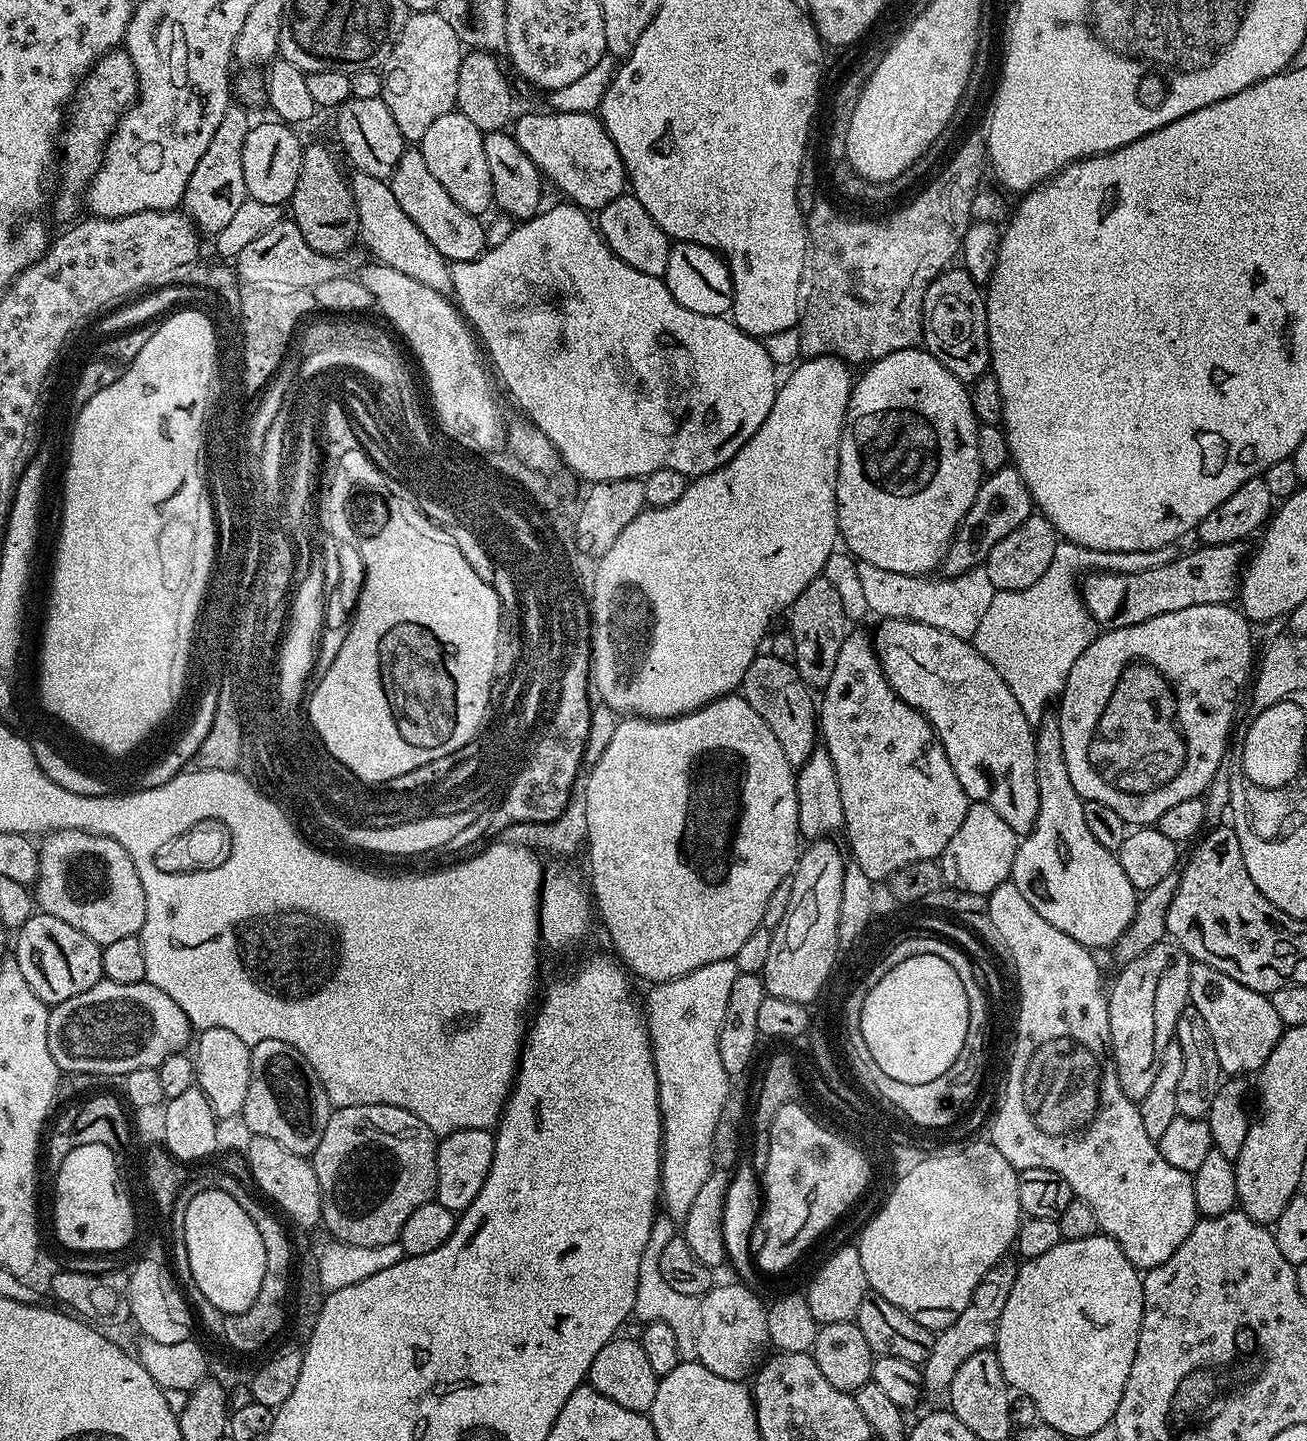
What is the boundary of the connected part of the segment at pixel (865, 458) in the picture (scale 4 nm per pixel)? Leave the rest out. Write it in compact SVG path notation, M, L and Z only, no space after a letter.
M923 347L898 350L894 354L886 354L882 358L871 361L859 373L858 379L852 385L852 397L848 403L848 417L844 420L844 429L840 439L838 454L838 478L836 479L836 526L843 547L857 560L865 560L879 569L892 570L895 574L923 577L941 567L944 555L952 545L956 536L956 527L960 519L968 513L974 498L980 489L982 469L978 458L978 421L972 405L972 393L966 387L965 381L960 380L938 358L931 356Z

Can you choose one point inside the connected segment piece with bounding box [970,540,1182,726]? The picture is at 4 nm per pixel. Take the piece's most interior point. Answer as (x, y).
(1032, 637)

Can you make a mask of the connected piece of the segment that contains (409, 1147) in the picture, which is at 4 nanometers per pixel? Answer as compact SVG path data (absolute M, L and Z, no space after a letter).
M367 1104L366 1106L346 1106L333 1111L332 1117L326 1122L326 1131L322 1133L322 1142L311 1154L311 1162L314 1166L314 1174L318 1174L318 1186L322 1194L322 1214L320 1219L323 1227L328 1227L333 1232L335 1239L342 1244L353 1244L354 1246L386 1246L399 1241L402 1234L402 1226L406 1226L406 1218L418 1210L418 1206L429 1203L436 1194L436 1146L438 1137L436 1133L426 1126L414 1114L410 1114L404 1108L398 1106L386 1106L385 1104Z

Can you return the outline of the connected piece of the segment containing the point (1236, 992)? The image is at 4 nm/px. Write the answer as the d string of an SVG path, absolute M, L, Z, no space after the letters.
M1195 962L1190 966L1188 998L1191 1007L1196 1008L1206 1021L1210 1038L1214 1038L1214 1054L1218 1054L1221 1073L1228 1078L1244 1078L1247 1072L1259 1073L1285 1030L1271 999L1214 970L1214 966Z

